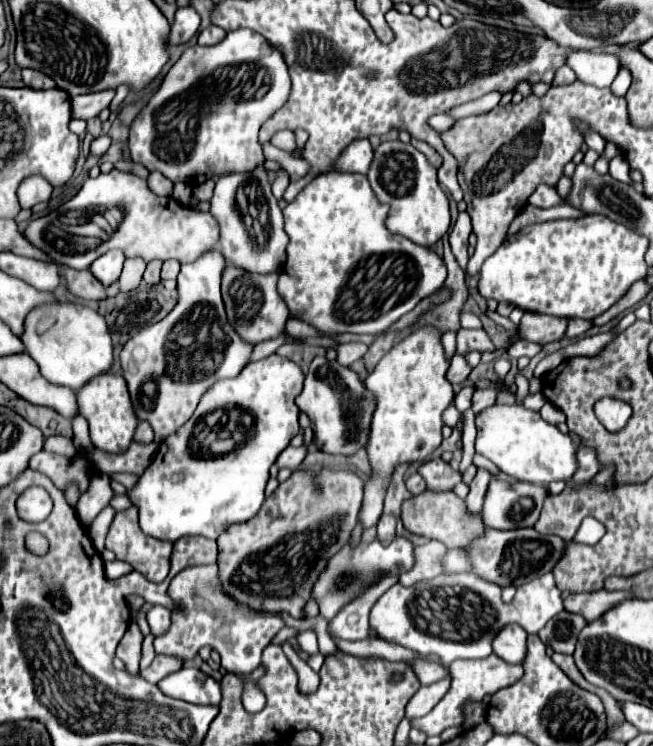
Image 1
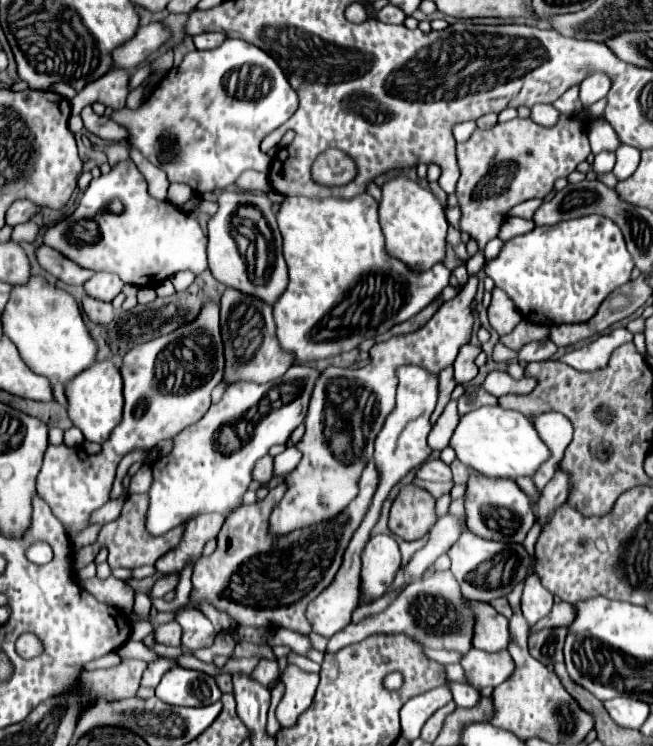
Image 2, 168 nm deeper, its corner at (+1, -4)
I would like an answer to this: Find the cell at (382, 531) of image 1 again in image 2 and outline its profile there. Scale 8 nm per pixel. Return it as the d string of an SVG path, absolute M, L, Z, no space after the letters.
M374 535L362 553L362 589L370 597L378 597L392 583L400 567L398 543L392 535Z

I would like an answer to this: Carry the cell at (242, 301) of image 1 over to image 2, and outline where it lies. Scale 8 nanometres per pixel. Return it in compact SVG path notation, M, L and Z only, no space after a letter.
M228 287L220 301L220 327L222 327L222 339L224 339L224 357L226 357L224 379L226 381L268 383L282 377L284 371L294 365L294 355L278 347L272 307L266 301Z

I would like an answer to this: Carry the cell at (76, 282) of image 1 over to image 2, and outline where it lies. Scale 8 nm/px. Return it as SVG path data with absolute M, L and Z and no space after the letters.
M84 293L82 297L82 307L84 307L84 313L94 321L94 323L110 323L114 319L114 309L112 309L112 303L102 303L100 299L90 299L90 295Z

